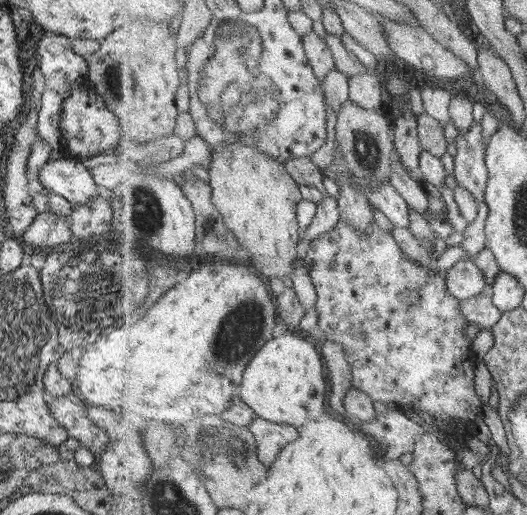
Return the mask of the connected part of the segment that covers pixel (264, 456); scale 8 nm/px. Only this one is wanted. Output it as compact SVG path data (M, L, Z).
M262 417L257 418L249 429L256 439L258 459L268 469L278 461L280 451L290 441L298 440L299 429L287 423L274 423Z

